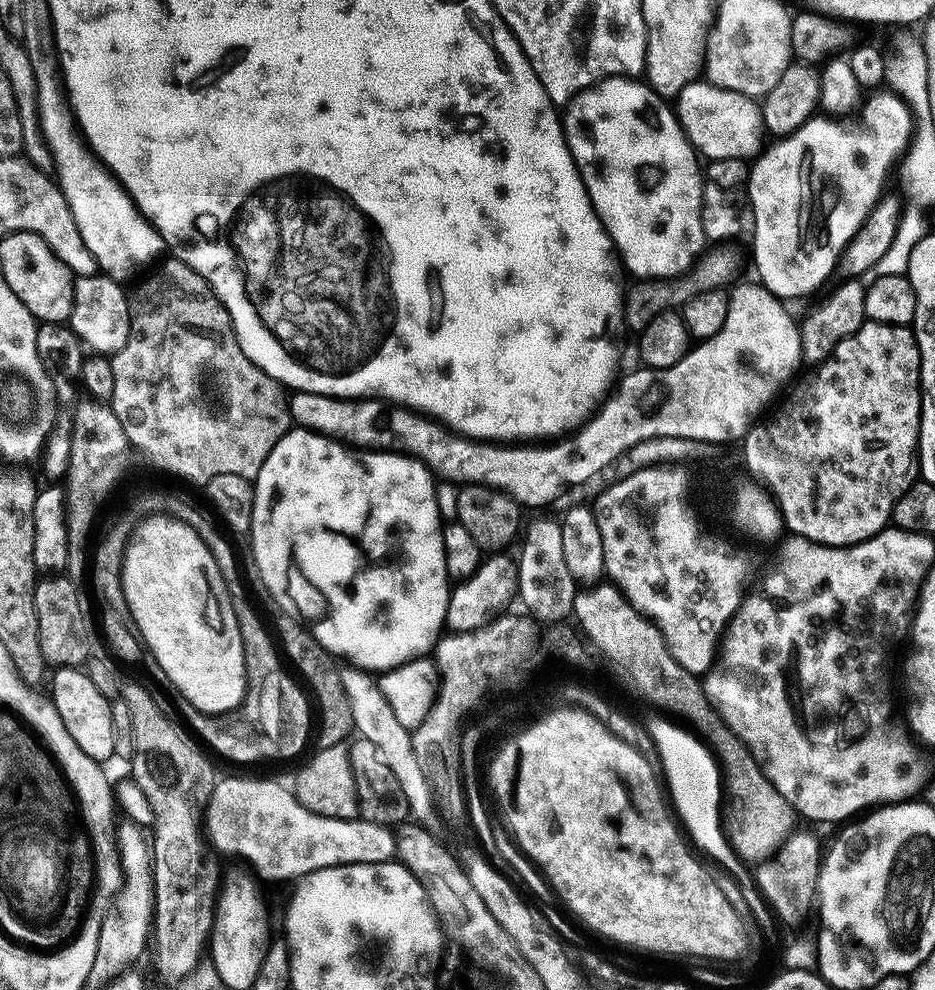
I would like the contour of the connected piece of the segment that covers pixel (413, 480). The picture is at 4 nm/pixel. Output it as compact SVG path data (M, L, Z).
M296 426L284 435L278 446L274 446L274 450L270 450L270 458L262 462L262 470L255 478L254 487L256 493L250 529L252 556L256 559L254 568L260 573L266 590L273 596L274 605L281 613L299 617L305 625L310 626L313 638L333 657L341 656L349 665L372 674L383 674L389 669L407 664L409 660L427 657L435 649L446 628L450 581L444 549L445 525L436 501L437 485L434 483L433 473L419 460L387 450L364 450L357 454L341 441L319 436L316 432Z

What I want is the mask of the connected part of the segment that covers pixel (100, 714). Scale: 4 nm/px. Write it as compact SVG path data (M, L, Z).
M58 668L51 676L50 699L58 710L58 718L62 718L66 731L70 733L70 738L74 738L74 742L78 742L80 749L90 754L90 758L101 762L111 761L116 731L110 700L98 690L89 673L80 668Z

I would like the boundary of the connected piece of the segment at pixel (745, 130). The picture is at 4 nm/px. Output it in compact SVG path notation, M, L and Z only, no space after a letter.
M711 82L700 83L688 84L674 100L674 111L692 147L708 160L755 157L765 143L766 117L761 105L742 92L719 88Z

